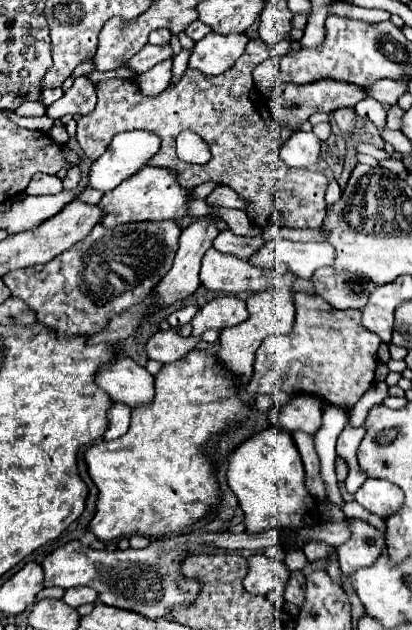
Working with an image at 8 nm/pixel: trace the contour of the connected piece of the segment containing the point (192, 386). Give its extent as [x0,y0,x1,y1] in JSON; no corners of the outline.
[84,350,248,542]

